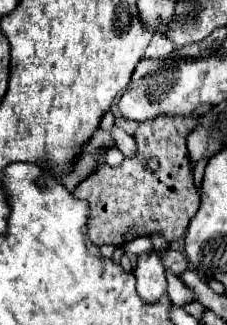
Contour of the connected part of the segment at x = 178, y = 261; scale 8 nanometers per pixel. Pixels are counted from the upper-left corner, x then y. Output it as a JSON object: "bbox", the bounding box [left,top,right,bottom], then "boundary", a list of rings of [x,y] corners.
{"bbox":[157,249,187,275],"boundary":[[[165,249],[163,253],[157,253],[157,257],[163,263],[163,267],[169,269],[169,271],[173,271],[175,275],[181,275],[187,269],[187,257],[181,251]]]}

